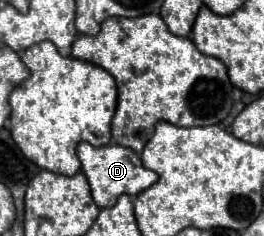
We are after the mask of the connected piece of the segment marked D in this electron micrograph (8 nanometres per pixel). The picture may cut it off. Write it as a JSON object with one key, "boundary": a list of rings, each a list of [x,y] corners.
{"boundary":[[[81,142],[77,146],[77,156],[81,160],[81,166],[83,166],[83,174],[87,176],[89,180],[89,186],[91,186],[91,194],[93,194],[93,200],[99,208],[109,208],[117,202],[117,198],[121,194],[129,194],[129,196],[137,196],[141,194],[143,190],[147,190],[149,186],[153,186],[157,182],[157,174],[153,170],[147,170],[141,162],[141,158],[131,150],[131,148],[125,148],[125,146],[119,146],[119,144],[107,144],[107,146],[91,146],[87,142]]]}

